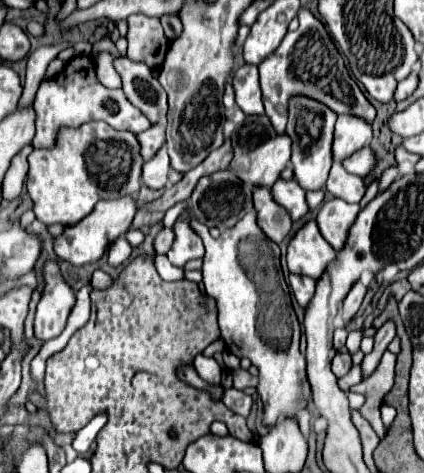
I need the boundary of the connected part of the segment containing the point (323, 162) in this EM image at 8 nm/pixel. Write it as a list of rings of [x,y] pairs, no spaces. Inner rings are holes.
[[[291,98],[289,102],[289,124],[287,124],[287,136],[293,142],[293,174],[295,180],[303,190],[321,190],[327,182],[327,174],[331,168],[331,142],[333,142],[333,124],[335,114],[309,98]]]

